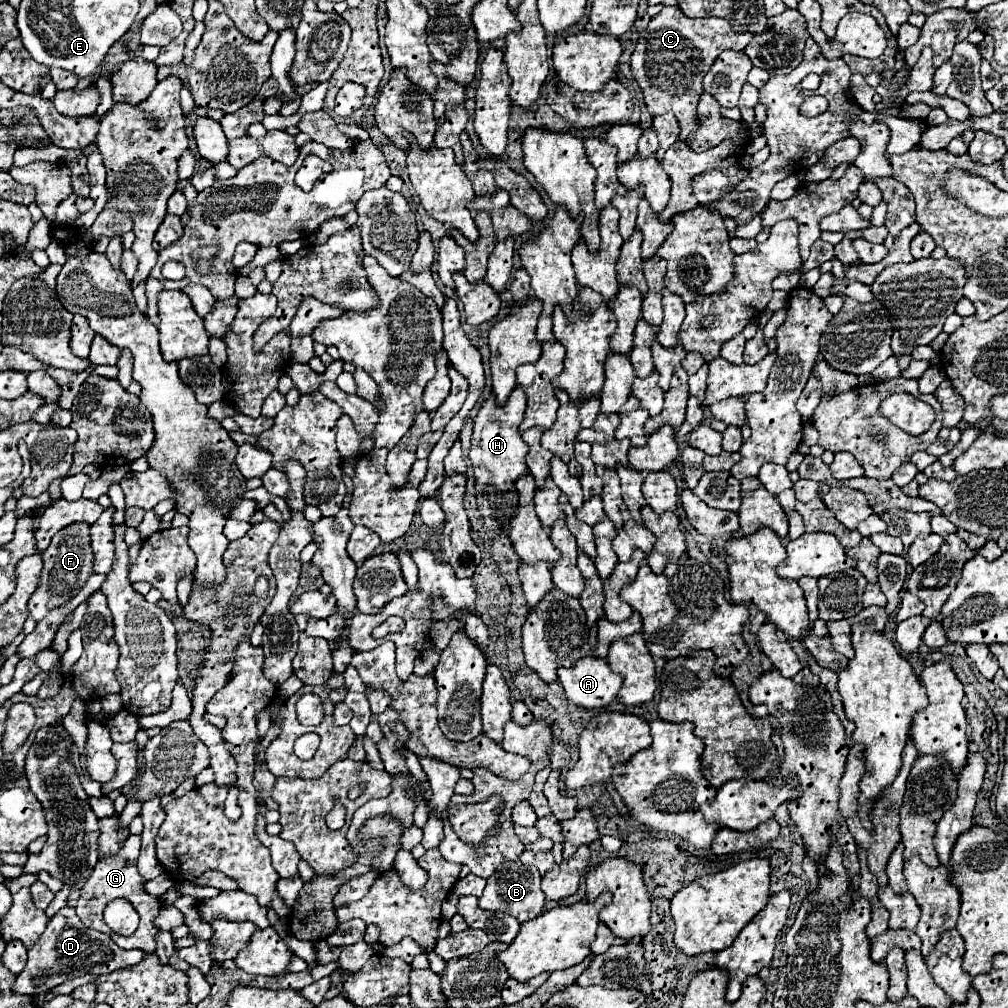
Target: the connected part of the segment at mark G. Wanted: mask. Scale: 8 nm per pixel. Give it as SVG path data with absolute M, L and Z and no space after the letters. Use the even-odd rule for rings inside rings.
M129 835L129 837L121 843L121 849L119 849L115 855L109 855L109 857L99 859L99 863L95 865L91 877L87 879L87 883L85 883L83 889L81 889L81 897L79 897L75 909L77 909L79 919L85 923L85 927L97 929L97 931L109 935L121 949L141 949L141 951L145 951L145 953L155 953L155 945L157 945L157 943L155 943L155 937L157 937L157 933L159 933L159 927L155 925L155 917L159 915L163 903L161 903L161 899L151 897L151 895L147 895L147 893L143 891L143 877L141 877L139 871L137 871L139 847L141 847L141 837ZM113 899L127 899L127 901L135 907L135 911L139 913L139 917L141 917L137 931L135 931L133 935L129 935L129 937L123 937L123 935L111 931L111 929L105 925L105 921L103 921L103 909L105 909L105 905L107 905L109 901L113 901Z

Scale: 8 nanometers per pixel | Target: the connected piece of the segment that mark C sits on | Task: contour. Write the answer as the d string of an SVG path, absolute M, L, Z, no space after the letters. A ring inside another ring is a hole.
M665 7L651 19L641 33L637 47L631 55L631 73L639 83L647 109L651 115L673 113L681 125L681 139L685 141L699 129L697 103L703 95L703 75L723 49L741 51L753 39L751 33L737 33L727 19L701 17L691 19L679 7Z

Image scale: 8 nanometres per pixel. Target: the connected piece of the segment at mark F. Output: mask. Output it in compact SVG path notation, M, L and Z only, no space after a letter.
M71 523L67 527L63 527L49 543L49 547L41 553L43 559L43 571L41 571L41 579L39 585L35 589L35 593L31 595L27 607L29 607L29 615L35 621L41 621L47 617L47 613L51 613L53 609L63 607L65 603L69 603L77 593L79 587L85 585L85 581L93 575L93 549L91 549L91 537L89 537L89 525L87 523Z

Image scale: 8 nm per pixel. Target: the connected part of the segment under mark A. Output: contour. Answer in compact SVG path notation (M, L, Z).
M587 655L571 669L559 667L559 683L567 699L581 709L603 709L619 693L623 677L609 669L607 661Z

